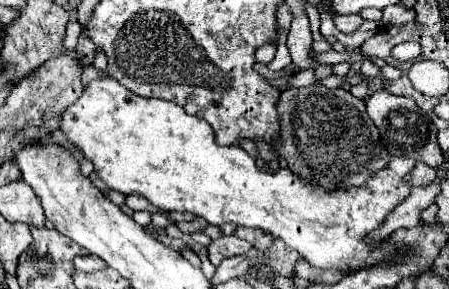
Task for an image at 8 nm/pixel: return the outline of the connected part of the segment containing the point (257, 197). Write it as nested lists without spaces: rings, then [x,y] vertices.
[[[102,76],[84,88],[82,96],[62,112],[60,130],[68,140],[84,154],[86,160],[94,164],[94,172],[110,190],[122,194],[140,194],[160,210],[180,210],[192,212],[210,224],[234,222],[242,226],[262,228],[274,238],[282,238],[288,248],[294,248],[312,266],[322,270],[358,270],[366,264],[378,264],[392,254],[390,246],[382,248],[378,244],[366,244],[364,238],[370,230],[378,228],[384,218],[410,194],[406,176],[414,168],[412,158],[392,158],[388,168],[372,176],[364,188],[350,188],[350,192],[326,192],[322,188],[312,188],[308,182],[292,174],[290,170],[262,172],[256,168],[256,160],[240,146],[218,146],[214,140],[214,130],[206,120],[186,114],[178,104],[158,98],[142,98],[132,94],[114,78]]]

